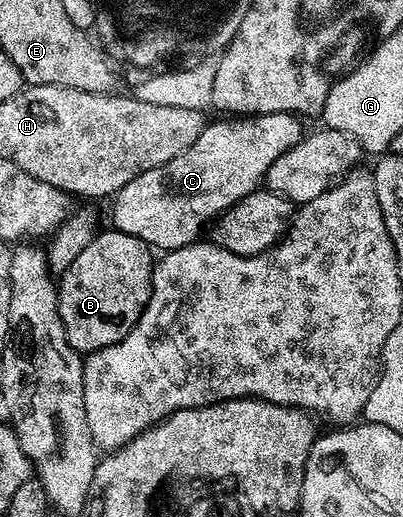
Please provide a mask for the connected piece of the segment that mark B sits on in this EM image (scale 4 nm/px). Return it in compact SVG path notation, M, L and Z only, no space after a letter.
M108 227L105 233L104 230L97 232L90 247L86 247L86 251L82 251L82 255L78 255L78 259L74 259L74 263L70 263L70 267L59 274L56 302L66 339L76 353L87 355L102 347L110 347L121 341L134 327L134 323L138 323L152 294L153 264L153 250L141 237L126 235L115 227Z

